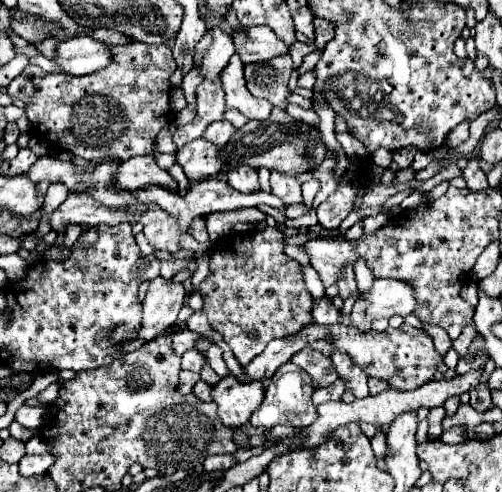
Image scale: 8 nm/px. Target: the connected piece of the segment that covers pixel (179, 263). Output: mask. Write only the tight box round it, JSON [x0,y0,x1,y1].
[160,259,189,279]

